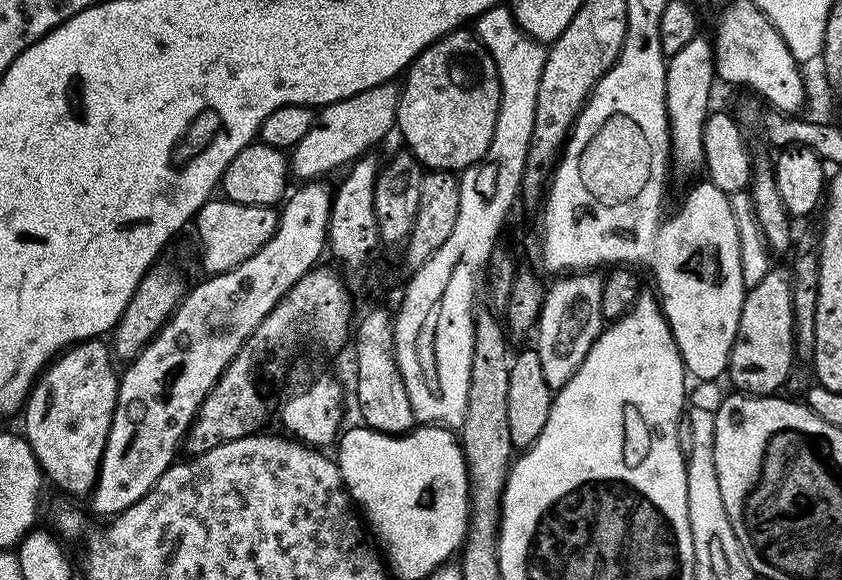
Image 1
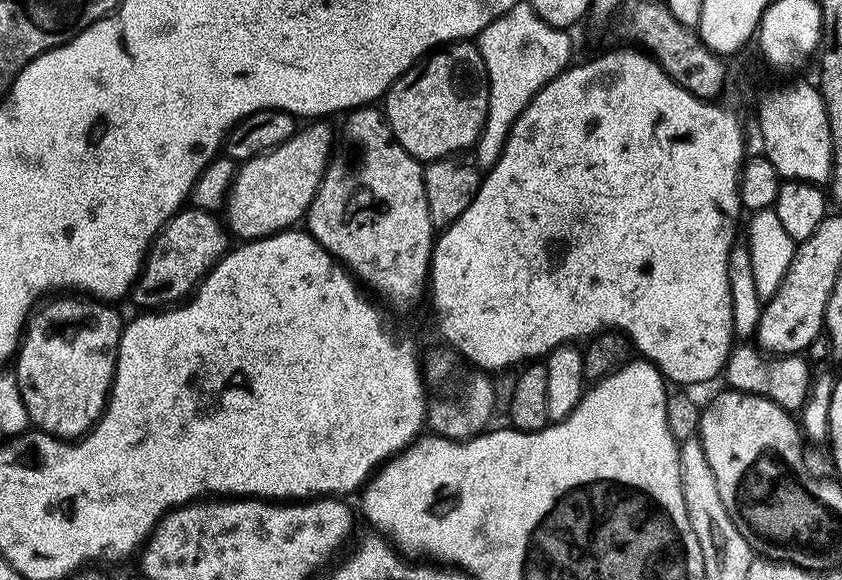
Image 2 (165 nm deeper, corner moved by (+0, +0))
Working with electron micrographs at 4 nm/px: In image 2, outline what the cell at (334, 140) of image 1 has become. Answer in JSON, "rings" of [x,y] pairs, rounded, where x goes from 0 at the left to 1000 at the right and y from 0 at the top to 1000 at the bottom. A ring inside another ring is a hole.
{"rings":[[[366,210],[357,219],[335,252],[330,252],[319,262],[312,262],[310,269],[303,269],[289,278],[284,284],[280,309],[276,312],[276,322],[268,340],[268,366],[271,359],[271,379],[268,386],[277,402],[281,400],[286,416],[306,414],[310,407],[323,407],[330,397],[346,395],[348,390],[362,378],[363,367],[371,343],[375,338],[375,329],[385,310],[385,295],[397,267],[397,228],[385,216],[385,210]]]}

